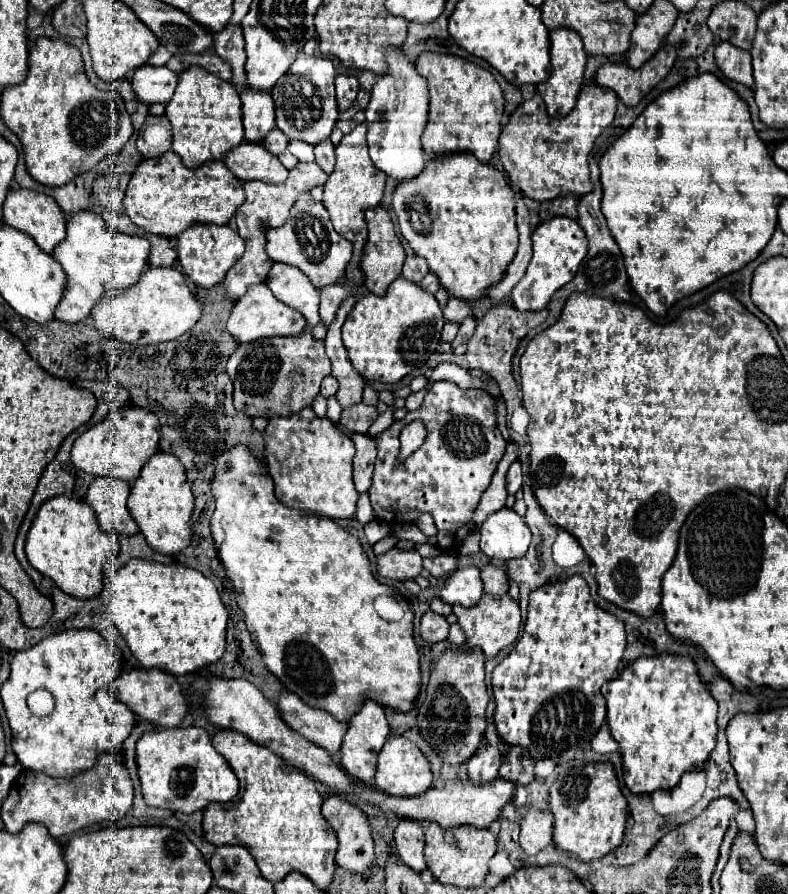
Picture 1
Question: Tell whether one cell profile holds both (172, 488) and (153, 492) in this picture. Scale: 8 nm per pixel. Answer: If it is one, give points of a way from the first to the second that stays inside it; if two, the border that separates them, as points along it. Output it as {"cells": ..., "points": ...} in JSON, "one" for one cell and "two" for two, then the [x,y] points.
{"cells":"one","points":[[162,491]]}

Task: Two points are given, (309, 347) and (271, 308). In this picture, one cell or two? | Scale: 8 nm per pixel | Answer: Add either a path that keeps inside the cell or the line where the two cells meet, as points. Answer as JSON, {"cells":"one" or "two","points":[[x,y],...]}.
{"cells":"two","points":[[239,344],[245,345],[258,339],[265,339],[266,337],[295,337],[303,333],[304,329],[307,328]]}

